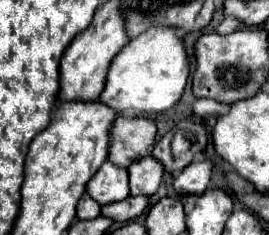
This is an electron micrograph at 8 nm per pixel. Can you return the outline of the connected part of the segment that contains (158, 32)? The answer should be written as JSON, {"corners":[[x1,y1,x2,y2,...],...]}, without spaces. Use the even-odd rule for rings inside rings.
{"corners":[[150,27,148,31,140,33,140,37,126,43,116,59,112,59,104,91,100,93,98,101,112,107,118,115,126,115,128,111,162,113,182,97,186,79,188,59,184,53,184,41,178,37,178,31,168,27]]}

